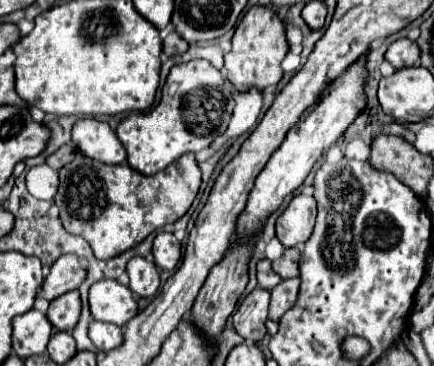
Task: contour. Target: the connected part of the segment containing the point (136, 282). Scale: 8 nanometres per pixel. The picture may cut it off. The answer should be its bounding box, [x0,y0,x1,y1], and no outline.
[127,257,159,297]

